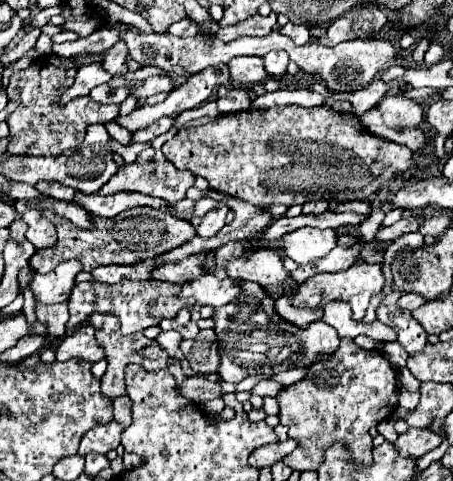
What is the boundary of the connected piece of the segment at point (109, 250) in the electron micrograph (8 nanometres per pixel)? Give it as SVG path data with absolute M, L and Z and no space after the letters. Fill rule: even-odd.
M146 207L144 211L126 209L116 217L96 217L92 215L94 229L78 229L68 219L56 219L58 241L50 249L40 249L32 255L30 267L36 273L50 273L60 261L76 259L82 263L84 271L92 271L96 265L134 265L150 257L158 257L178 245L188 243L196 235L196 227L170 215L162 209Z

